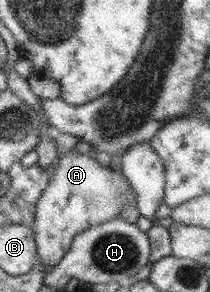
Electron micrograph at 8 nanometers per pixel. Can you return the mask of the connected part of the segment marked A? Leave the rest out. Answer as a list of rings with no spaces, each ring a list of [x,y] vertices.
[[[75,146],[69,152],[62,154],[61,158],[57,157],[53,176],[36,204],[32,229],[35,233],[34,237],[40,262],[45,265],[45,275],[49,274],[53,267],[58,265],[77,233],[92,229],[96,225],[102,225],[102,223],[112,221],[112,219],[120,219],[119,215],[124,206],[135,207],[136,205],[136,192],[132,189],[122,171],[113,169],[111,164],[108,168],[104,168],[104,166],[98,164],[98,160],[96,160],[93,153],[77,154],[74,149]]]

